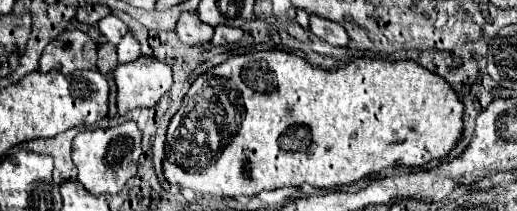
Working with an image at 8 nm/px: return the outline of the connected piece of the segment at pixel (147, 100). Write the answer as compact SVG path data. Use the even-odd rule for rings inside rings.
M139 56L133 62L115 68L117 110L121 116L135 108L155 106L173 86L173 72L165 62L149 56Z

